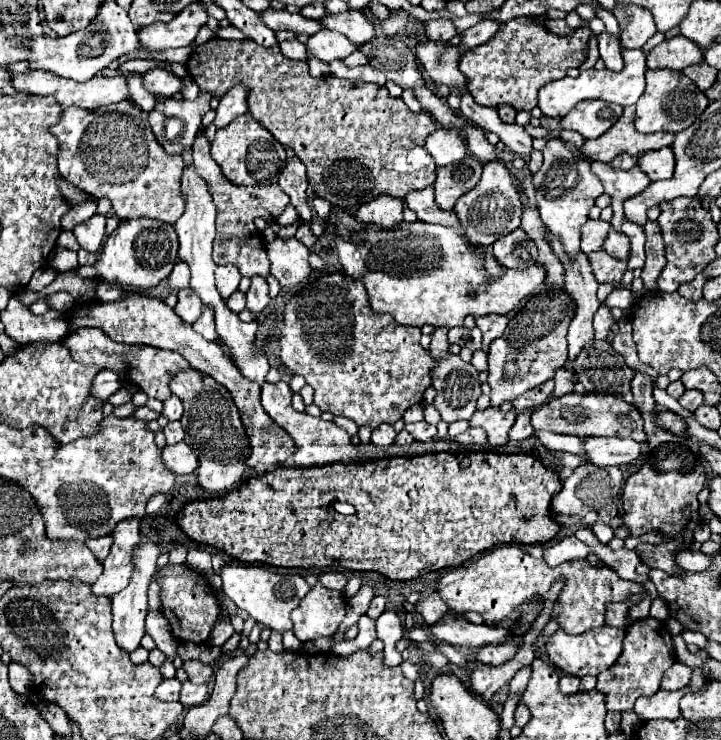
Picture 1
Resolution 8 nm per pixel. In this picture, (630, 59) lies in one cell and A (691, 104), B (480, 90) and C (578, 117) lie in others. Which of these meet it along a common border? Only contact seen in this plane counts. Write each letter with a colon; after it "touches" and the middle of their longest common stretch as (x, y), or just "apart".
A: touches (644, 88)
B: touches (544, 84)
C: touches (591, 99)

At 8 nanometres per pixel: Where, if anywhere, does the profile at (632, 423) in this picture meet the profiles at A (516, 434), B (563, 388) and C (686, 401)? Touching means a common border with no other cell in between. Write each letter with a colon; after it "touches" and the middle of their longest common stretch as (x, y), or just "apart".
A: touches (530, 421)
B: touches (565, 393)
C: apart

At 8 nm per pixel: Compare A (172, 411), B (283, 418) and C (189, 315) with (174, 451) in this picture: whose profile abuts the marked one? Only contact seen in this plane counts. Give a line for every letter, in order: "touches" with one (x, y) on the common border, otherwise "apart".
A: apart
B: apart
C: apart

